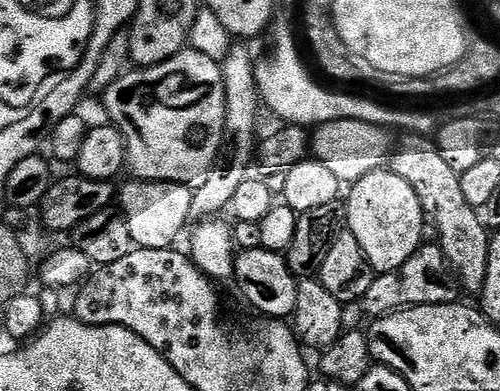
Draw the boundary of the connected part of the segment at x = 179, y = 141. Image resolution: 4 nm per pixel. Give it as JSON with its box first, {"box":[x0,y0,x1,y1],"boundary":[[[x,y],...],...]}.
{"box":[100,50,226,186],"boundary":[[[183,50],[151,68],[123,72],[100,100],[106,103],[109,123],[124,138],[131,177],[194,186],[210,173],[218,159],[226,117],[219,61]]]}

